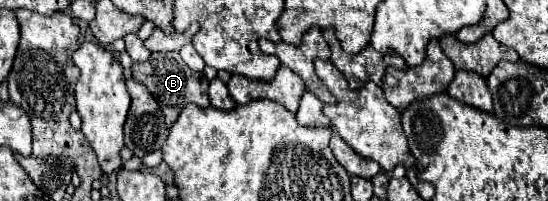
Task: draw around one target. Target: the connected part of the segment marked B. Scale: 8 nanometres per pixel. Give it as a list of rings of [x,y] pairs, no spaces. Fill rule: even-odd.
[[[155,52],[151,54],[151,58],[143,64],[133,64],[133,78],[139,80],[141,84],[145,84],[149,88],[149,92],[155,96],[155,100],[159,102],[163,116],[165,116],[165,124],[171,126],[179,112],[187,106],[187,104],[199,104],[201,108],[209,106],[209,96],[207,96],[207,86],[209,80],[205,78],[203,72],[195,72],[191,70],[177,52]]]

